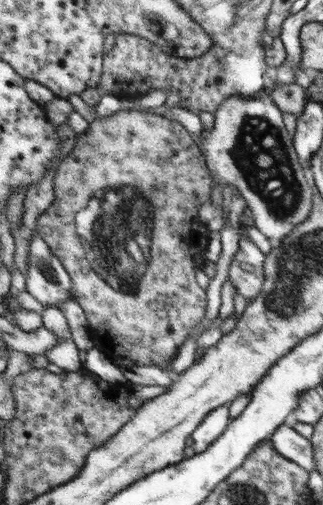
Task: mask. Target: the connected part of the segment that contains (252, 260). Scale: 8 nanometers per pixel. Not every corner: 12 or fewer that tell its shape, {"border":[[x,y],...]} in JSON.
{"border":[[248,237],[230,261],[228,276],[247,300],[264,284],[264,252]]}

